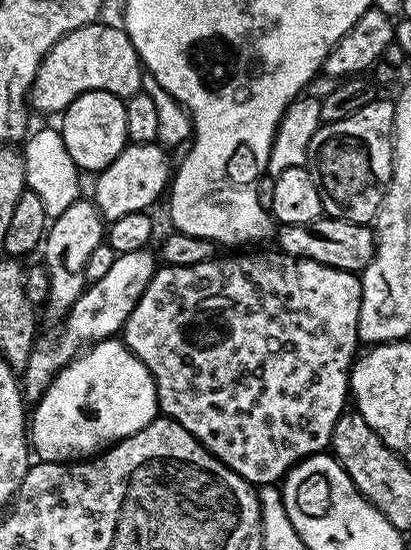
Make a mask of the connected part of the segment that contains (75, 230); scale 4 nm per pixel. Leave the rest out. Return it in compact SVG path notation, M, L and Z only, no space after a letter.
M78 201L66 209L66 213L55 216L44 236L42 252L44 259L42 266L48 271L50 277L50 293L48 302L43 304L42 315L48 319L63 320L68 311L78 301L78 297L84 292L84 270L86 260L90 253L98 249L100 243L106 239L106 221L100 216L100 210L91 201Z

